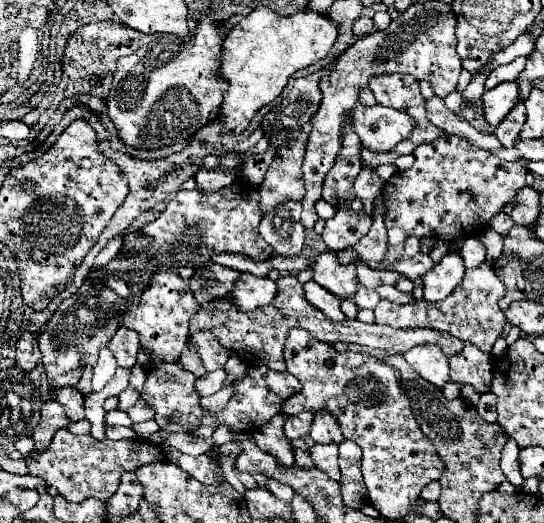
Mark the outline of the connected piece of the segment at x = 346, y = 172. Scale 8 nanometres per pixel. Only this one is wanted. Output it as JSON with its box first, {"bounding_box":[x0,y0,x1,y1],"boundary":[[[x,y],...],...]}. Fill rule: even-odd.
{"bounding_box":[322,126,362,210],"boundary":[[[346,126],[346,138],[342,138],[342,150],[336,158],[336,164],[326,174],[322,198],[334,206],[336,210],[350,210],[350,202],[354,200],[354,180],[362,170],[362,144],[350,126]]]}

